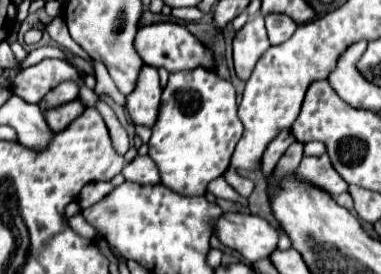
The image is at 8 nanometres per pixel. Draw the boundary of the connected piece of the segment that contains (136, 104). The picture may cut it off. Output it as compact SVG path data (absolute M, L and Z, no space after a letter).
M144 66L136 84L136 90L128 96L128 114L134 124L148 126L156 124L156 116L160 110L160 80L158 70L152 66Z

